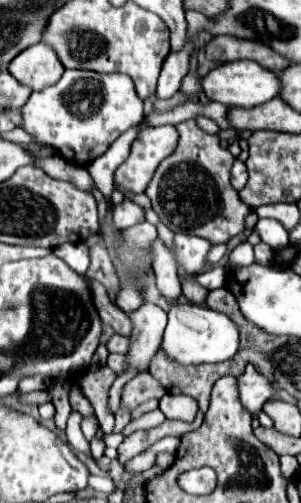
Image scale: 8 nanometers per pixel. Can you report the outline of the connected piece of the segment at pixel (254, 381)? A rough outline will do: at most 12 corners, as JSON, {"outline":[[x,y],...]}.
{"outline":[[252,366],[238,378],[242,404],[256,412],[276,396],[274,384]]}

